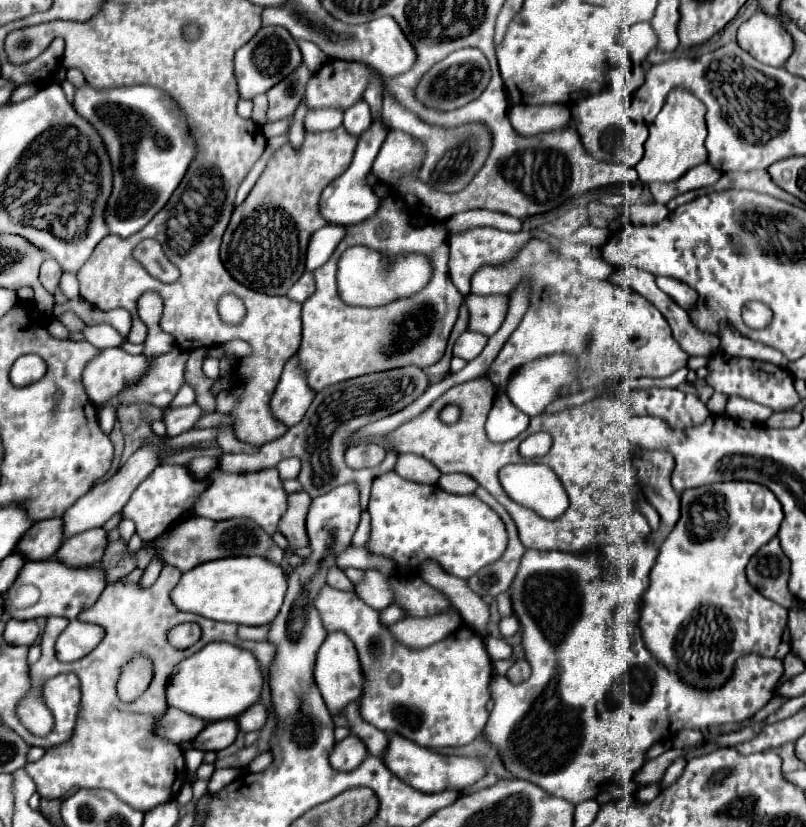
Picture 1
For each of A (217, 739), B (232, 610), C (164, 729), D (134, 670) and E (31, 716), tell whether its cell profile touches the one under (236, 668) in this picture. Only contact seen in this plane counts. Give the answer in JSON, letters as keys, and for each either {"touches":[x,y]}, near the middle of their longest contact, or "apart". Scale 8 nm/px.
{"A":{"touches":[222,719]},"B":"apart","C":{"touches":[188,713]},"D":"apart","E":{"touches":[201,648]}}

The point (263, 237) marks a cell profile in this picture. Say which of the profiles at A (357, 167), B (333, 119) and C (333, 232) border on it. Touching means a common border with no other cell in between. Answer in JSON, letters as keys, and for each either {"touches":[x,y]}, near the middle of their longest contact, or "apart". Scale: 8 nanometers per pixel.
{"A":{"touches":[327,186]},"B":{"touches":[322,130]},"C":{"touches":[309,243]}}

